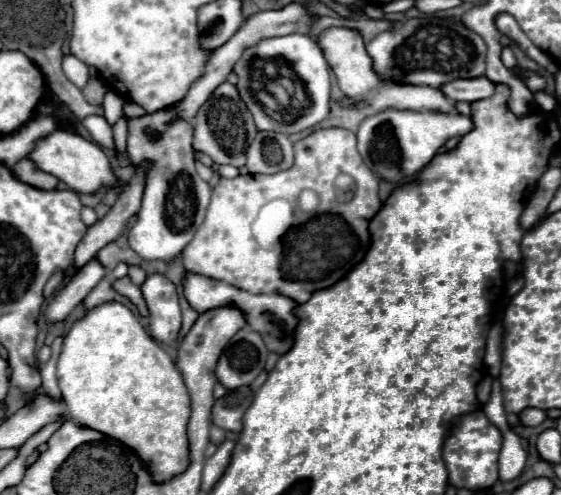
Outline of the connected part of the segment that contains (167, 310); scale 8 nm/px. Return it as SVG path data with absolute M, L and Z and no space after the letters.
M149 275L141 285L143 297L151 313L151 335L167 345L175 343L181 327L181 311L175 285L163 275Z

